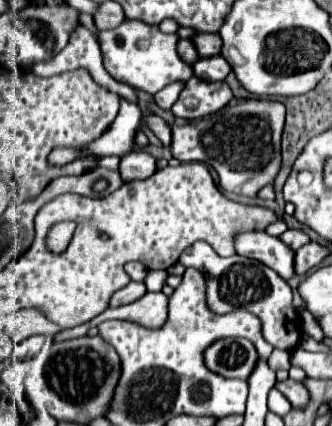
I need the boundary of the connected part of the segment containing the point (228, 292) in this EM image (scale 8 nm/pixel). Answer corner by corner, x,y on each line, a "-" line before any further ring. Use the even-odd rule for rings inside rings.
197,242
183,250
179,262
183,266
197,268
207,276
207,304
217,314
227,314
237,308
255,314
263,322
263,336
273,348
281,350
295,350
301,338
299,314
293,306
293,296
289,284
277,276
271,268
257,260
249,260
243,256
229,256
221,258
213,252
205,242

